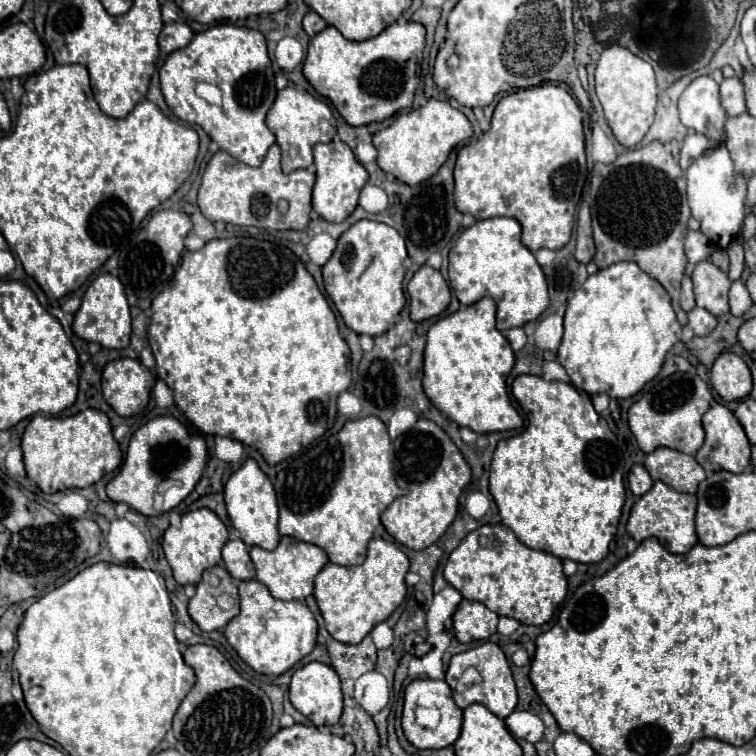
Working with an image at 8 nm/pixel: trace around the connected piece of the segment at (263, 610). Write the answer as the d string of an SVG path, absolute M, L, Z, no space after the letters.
M255 579L239 583L239 599L241 611L227 623L225 637L253 671L263 675L281 675L313 651L317 639L317 621L305 603L297 599L273 599L267 587Z

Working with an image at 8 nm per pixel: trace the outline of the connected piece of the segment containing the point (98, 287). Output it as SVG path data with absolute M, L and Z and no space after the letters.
M109 273L97 275L87 287L81 307L73 319L73 333L85 341L95 341L107 349L125 349L131 337L131 315L121 281Z

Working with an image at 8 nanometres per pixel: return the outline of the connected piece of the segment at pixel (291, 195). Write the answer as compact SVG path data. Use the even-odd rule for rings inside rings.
M271 145L265 161L259 167L249 167L233 159L227 151L217 151L205 167L201 177L201 187L197 195L197 205L209 221L223 221L231 225L255 225L263 229L305 229L311 213L311 191L315 183L315 173L307 169L297 169L293 173L281 171L281 151L279 145ZM277 201L289 201L289 211L283 215L277 211Z

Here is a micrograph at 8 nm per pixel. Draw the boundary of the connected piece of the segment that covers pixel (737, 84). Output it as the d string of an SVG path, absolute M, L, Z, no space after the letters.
M739 77L723 79L723 83L721 83L721 103L723 103L729 117L741 115L741 113L747 111L745 87L743 87L743 81Z

